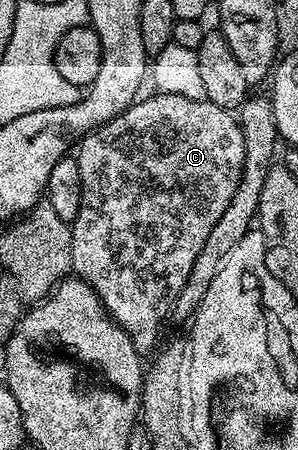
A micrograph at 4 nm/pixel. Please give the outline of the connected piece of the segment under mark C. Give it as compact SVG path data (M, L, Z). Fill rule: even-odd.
M157 91L153 95L137 99L122 114L79 141L80 152L75 158L82 174L82 206L70 221L72 272L98 294L113 322L126 330L130 342L142 354L157 347L160 323L169 319L172 305L186 286L190 270L194 270L194 258L230 206L246 158L240 121L229 109L181 94Z

